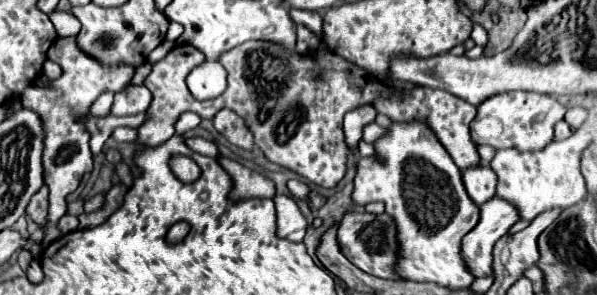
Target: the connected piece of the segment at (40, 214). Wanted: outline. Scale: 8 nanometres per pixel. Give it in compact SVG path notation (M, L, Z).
M43 185L38 192L36 192L36 196L32 196L32 200L30 200L30 204L28 204L28 208L26 208L26 216L28 218L32 218L36 224L44 224L44 220L46 220L46 214L48 214L48 195L49 190L46 188L46 185Z

